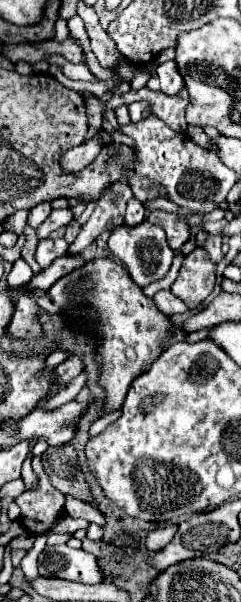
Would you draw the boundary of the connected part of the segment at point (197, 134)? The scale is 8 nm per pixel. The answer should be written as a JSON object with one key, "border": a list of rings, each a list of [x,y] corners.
{"border":[[[188,125],[188,135],[190,135],[190,139],[192,139],[194,143],[198,143],[200,147],[210,149],[210,137],[208,137],[200,127],[196,127],[196,125]]]}

